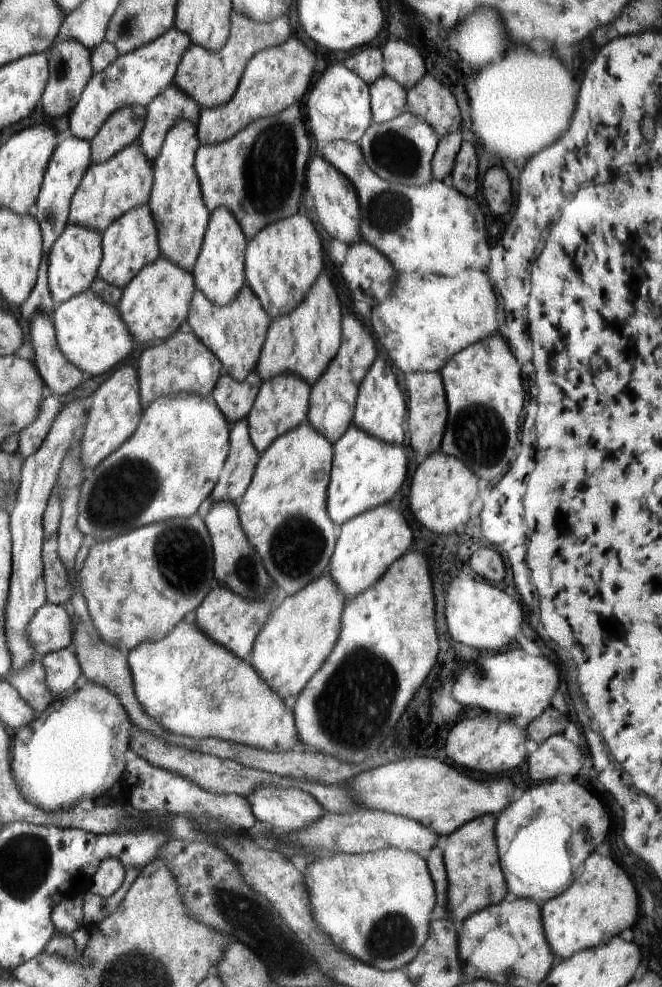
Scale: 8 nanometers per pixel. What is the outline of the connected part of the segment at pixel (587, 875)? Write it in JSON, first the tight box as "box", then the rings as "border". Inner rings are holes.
{"box":[541,852,638,959],"border":[[[594,852],[586,858],[580,878],[574,880],[566,892],[545,902],[541,912],[545,940],[548,940],[551,952],[568,959],[574,952],[605,944],[620,932],[632,928],[638,918],[638,896],[626,872],[610,858]]]}

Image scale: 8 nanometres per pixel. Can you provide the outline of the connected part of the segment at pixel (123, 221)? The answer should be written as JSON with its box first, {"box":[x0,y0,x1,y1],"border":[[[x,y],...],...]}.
{"box":[98,203,160,289],"border":[[[148,203],[142,204],[140,207],[132,208],[132,211],[116,220],[102,233],[102,259],[98,275],[104,282],[124,289],[144,267],[160,256],[158,232],[150,206]]]}

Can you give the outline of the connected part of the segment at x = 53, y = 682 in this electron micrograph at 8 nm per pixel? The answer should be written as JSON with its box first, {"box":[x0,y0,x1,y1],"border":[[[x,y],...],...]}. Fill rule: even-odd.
{"box":[41,647,83,697],"border":[[[71,647],[50,652],[41,657],[41,661],[46,670],[48,689],[54,696],[61,697],[68,694],[83,681],[78,658]]]}

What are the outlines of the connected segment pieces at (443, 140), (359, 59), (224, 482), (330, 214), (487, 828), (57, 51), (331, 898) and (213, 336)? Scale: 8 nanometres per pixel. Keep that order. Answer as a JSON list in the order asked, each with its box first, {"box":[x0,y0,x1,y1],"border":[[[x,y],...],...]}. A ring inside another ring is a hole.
[{"box":[431,130,462,180],"border":[[[460,130],[439,138],[436,152],[431,160],[431,173],[434,179],[449,180],[450,174],[453,172],[456,155],[460,150],[460,144],[462,144]]]},{"box":[343,47,385,85],"border":[[[380,47],[362,48],[360,52],[352,54],[343,66],[355,72],[367,85],[385,75],[383,50]]]},{"box":[209,418,260,506],"border":[[[247,418],[230,425],[229,442],[230,450],[219,483],[209,496],[214,504],[228,500],[238,506],[252,482],[260,456],[250,439]]]},{"box":[305,154,361,246],"border":[[[320,154],[307,166],[305,190],[312,195],[318,220],[330,237],[345,242],[347,246],[361,241],[361,216],[357,192],[353,184]]]},{"box":[443,815,508,927],"border":[[[493,815],[480,816],[463,824],[447,836],[446,847],[443,851],[448,881],[445,917],[458,927],[464,919],[475,912],[500,904],[508,893],[496,844],[496,819]],[[464,848],[466,848],[466,854],[464,854]]]},{"box":[43,40,94,118],"border":[[[63,40],[55,44],[48,52],[50,62],[50,79],[46,91],[43,93],[44,114],[50,118],[70,114],[82,99],[87,85],[94,78],[91,68],[91,50],[85,48],[78,40]]]},{"box":[306,848,436,971],"border":[[[385,848],[369,853],[334,853],[318,857],[306,868],[310,910],[318,928],[332,938],[344,954],[381,971],[404,969],[414,960],[428,938],[428,915],[436,902],[434,883],[427,862],[416,852]]]},{"box":[188,284,270,380],"border":[[[244,284],[235,300],[228,306],[218,306],[204,296],[204,292],[195,290],[188,314],[188,324],[194,335],[214,352],[225,373],[233,380],[245,380],[255,371],[263,345],[265,344],[270,318],[262,308],[254,292]]]}]

